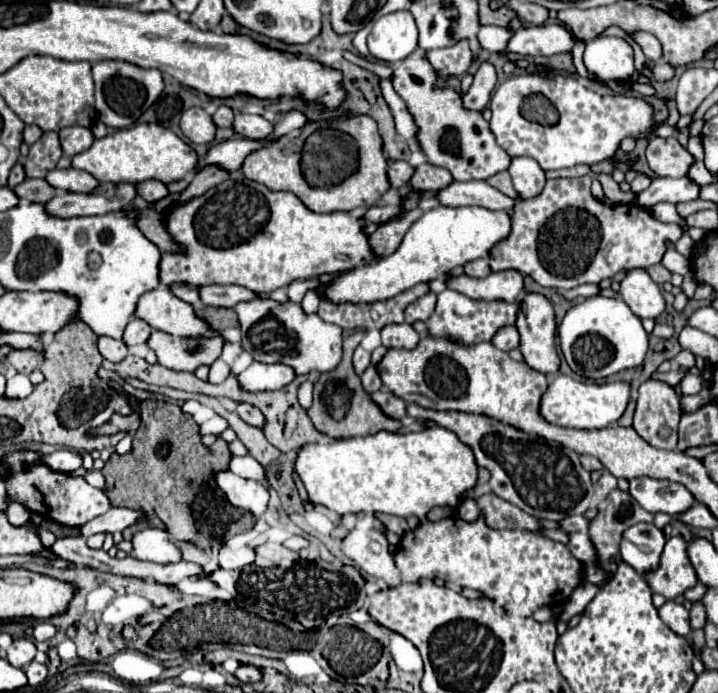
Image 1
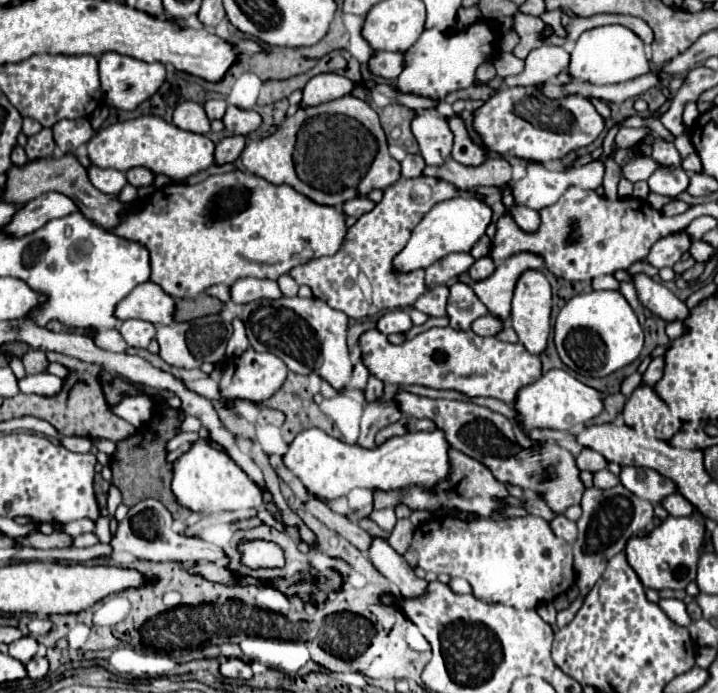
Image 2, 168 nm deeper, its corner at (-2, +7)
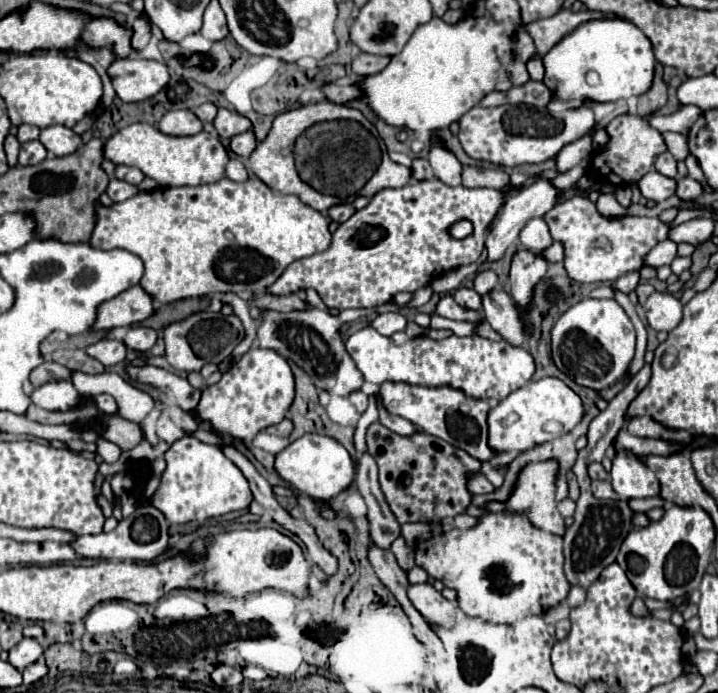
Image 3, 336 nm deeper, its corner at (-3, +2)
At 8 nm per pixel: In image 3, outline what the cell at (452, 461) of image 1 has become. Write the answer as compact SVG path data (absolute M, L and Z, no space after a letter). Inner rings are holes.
M303 434L295 442L291 442L283 452L275 458L275 470L283 480L293 484L299 492L309 494L317 500L331 500L343 490L347 490L355 480L355 464L345 450L343 444L339 444L335 438L325 434Z

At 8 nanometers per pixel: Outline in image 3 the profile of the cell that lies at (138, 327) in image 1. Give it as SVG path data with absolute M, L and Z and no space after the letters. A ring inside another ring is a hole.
M137 326L137 328L129 328L125 334L125 346L135 350L135 352L149 352L151 346L157 340L157 332L153 328L145 328L145 326Z

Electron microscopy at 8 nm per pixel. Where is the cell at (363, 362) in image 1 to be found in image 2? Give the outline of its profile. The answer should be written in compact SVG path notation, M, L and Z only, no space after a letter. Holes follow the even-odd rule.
M354 347L354 349L350 351L350 359L352 359L352 363L354 363L354 373L352 373L350 387L364 391L370 373L368 373L368 369L364 367L364 363L362 363L362 359L360 359L360 349L358 349L358 347Z

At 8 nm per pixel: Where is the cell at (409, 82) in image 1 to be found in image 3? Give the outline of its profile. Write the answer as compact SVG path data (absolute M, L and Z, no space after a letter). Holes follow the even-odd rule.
M361 54L357 60L353 60L353 72L357 74L357 76L361 76L361 78L365 78L365 76L371 76L371 74L379 74L385 66L387 66L387 62L389 62L391 58L389 56L375 56L375 54Z

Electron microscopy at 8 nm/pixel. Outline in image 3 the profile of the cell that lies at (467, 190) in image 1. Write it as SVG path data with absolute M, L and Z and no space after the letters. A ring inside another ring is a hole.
M533 218L529 220L521 234L519 234L519 240L525 248L531 248L531 250L543 250L547 248L553 240L551 240L551 234L549 234L549 228L545 224L543 218Z

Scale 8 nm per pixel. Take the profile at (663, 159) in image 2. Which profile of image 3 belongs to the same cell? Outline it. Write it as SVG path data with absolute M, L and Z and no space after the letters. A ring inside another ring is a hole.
M663 152L655 160L655 170L663 176L677 178L677 160L671 156L671 152Z

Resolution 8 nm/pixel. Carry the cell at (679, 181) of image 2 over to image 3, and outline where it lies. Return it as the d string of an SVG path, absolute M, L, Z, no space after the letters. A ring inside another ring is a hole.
M657 170L647 172L637 184L641 188L641 194L647 200L655 200L655 202L671 198L675 194L675 190L677 190L677 180L675 178L667 178L663 174L659 174Z

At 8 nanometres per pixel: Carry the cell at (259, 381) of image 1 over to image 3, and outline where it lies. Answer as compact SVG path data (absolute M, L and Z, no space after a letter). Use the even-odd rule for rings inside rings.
M251 348L223 378L203 392L197 406L197 418L209 420L221 434L231 434L241 440L253 440L255 434L271 424L281 422L295 396L293 372L283 356L273 350Z

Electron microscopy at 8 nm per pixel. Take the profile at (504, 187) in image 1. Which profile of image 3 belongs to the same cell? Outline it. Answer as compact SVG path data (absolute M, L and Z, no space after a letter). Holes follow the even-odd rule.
M463 166L463 184L467 188L503 188L509 184L509 174L503 168L481 168L481 166Z

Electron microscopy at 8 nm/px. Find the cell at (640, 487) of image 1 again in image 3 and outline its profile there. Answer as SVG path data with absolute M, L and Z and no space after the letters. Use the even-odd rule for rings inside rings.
M617 454L613 458L611 484L623 500L659 496L661 492L657 476L645 464L641 464L637 458L629 454Z

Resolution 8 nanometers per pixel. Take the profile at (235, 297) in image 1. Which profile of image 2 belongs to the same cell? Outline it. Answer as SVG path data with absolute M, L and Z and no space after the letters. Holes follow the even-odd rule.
M244 277L232 285L232 301L234 303L250 303L256 299L280 299L282 291L276 281L270 279L254 279Z

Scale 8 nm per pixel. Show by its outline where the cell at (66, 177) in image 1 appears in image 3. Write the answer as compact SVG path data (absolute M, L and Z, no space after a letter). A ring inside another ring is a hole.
M111 178L109 186L107 186L107 194L113 202L123 202L123 200L135 196L137 192L139 192L137 186L133 186L129 182L123 182L123 180L117 180L117 178Z

